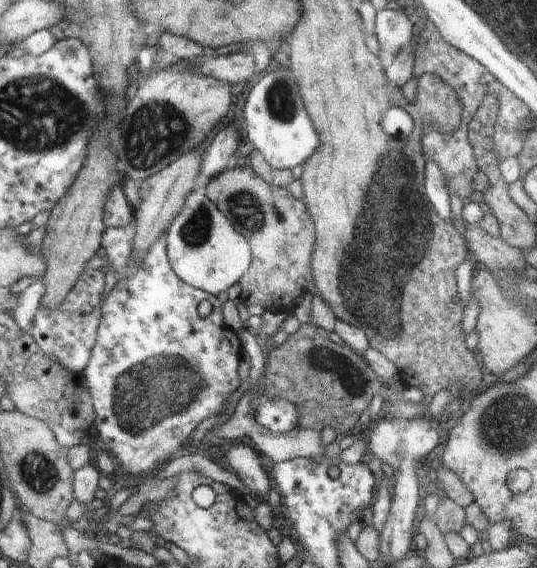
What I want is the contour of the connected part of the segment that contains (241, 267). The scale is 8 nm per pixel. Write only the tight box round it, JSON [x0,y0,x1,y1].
[165,190,253,295]

